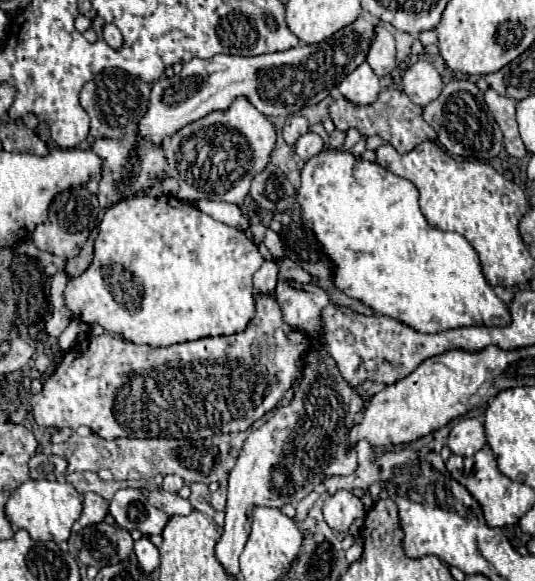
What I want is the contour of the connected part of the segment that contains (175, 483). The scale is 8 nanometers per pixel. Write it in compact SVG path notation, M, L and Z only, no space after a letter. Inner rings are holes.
M166 475L162 481L162 489L170 491L170 493L178 493L182 489L182 485L184 485L184 481L178 475Z

